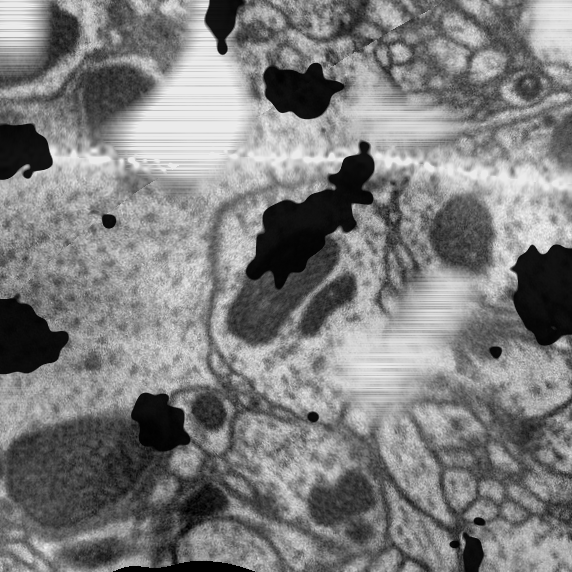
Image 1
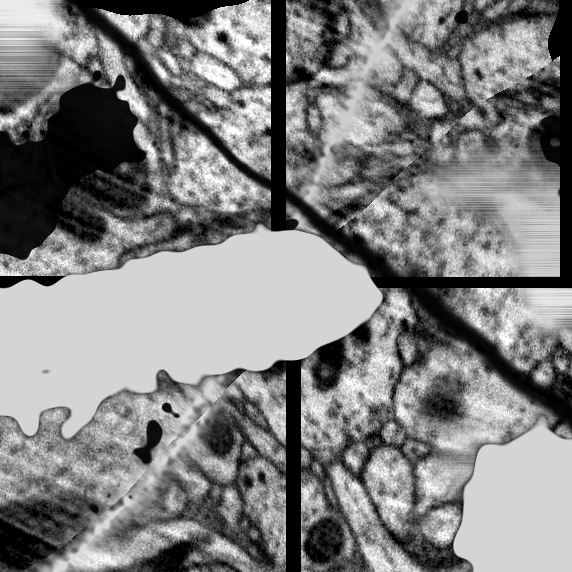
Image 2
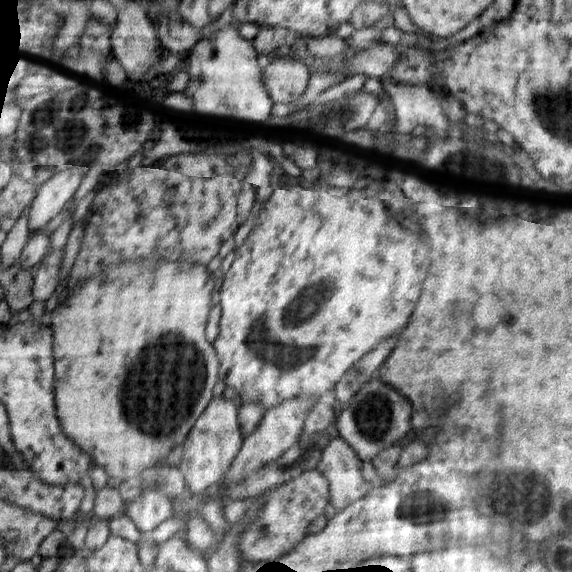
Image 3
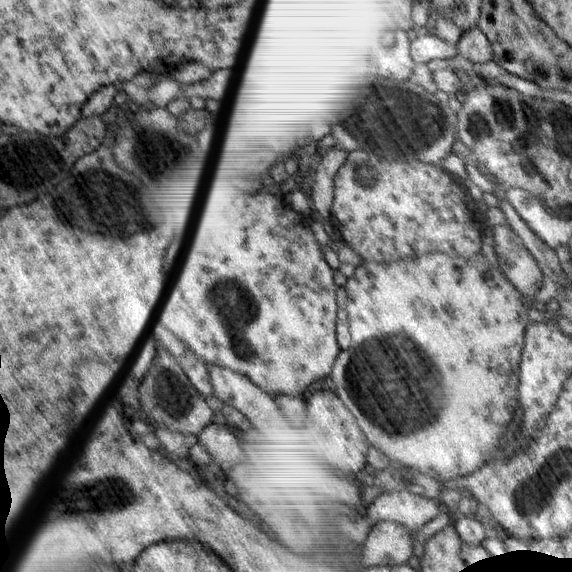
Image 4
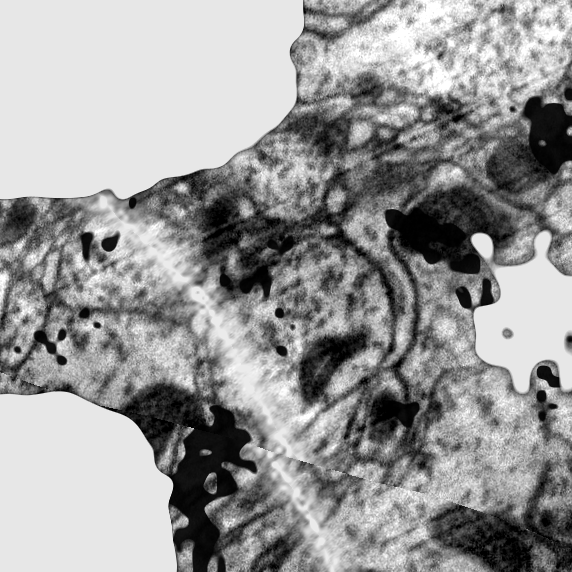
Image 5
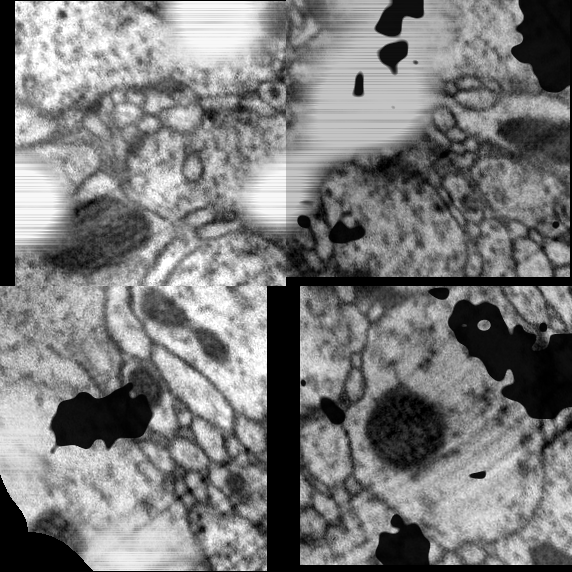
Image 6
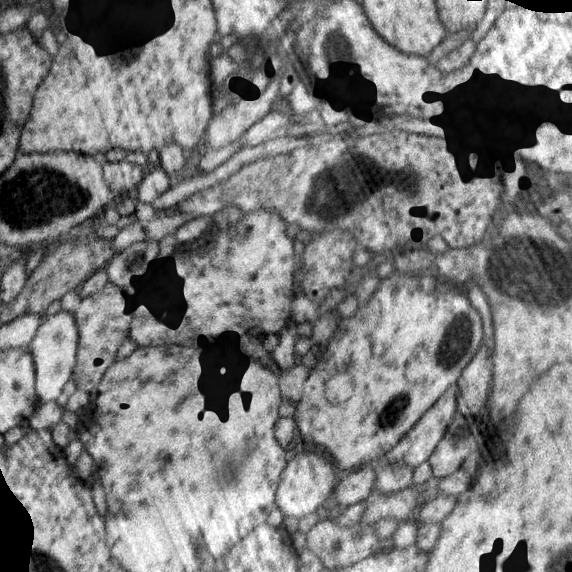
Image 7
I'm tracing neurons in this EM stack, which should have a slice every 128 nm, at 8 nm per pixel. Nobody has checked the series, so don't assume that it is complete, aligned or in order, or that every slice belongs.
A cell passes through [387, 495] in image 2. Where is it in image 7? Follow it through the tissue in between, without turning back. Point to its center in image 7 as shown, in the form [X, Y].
[306, 481]

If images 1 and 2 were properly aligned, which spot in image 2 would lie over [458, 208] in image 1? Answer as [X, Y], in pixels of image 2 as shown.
[415, 257]

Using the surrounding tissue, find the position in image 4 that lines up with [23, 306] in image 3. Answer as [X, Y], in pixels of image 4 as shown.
[549, 301]

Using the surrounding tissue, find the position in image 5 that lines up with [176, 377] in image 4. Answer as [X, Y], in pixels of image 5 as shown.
[374, 418]

